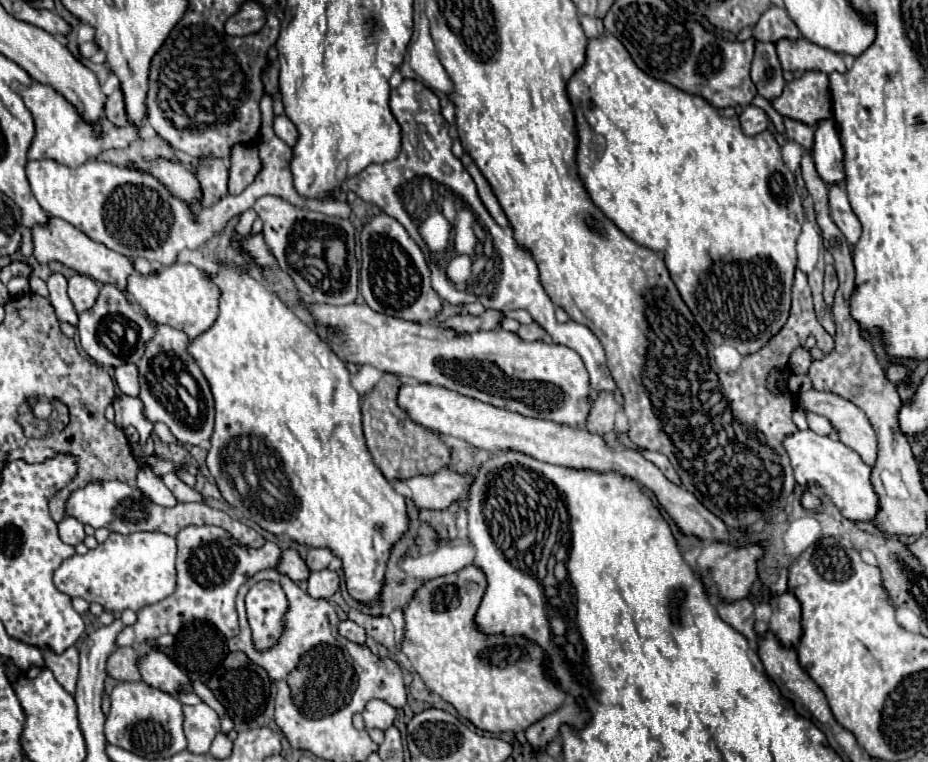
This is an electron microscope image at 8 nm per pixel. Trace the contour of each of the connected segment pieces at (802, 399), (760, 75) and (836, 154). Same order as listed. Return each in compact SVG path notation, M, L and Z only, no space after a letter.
M818 390L802 392L798 396L798 406L804 408L806 412L814 412L814 414L826 416L832 422L832 426L836 428L836 432L840 434L840 442L844 442L846 446L856 450L860 454L862 462L866 462L868 466L876 464L876 458L878 458L878 438L876 438L876 432L874 432L872 424L866 418L866 414L858 406L854 406L848 400L844 400L842 396L836 396L836 394L830 394L830 392L818 392Z
M756 42L756 54L752 60L752 82L762 98L768 102L782 94L784 78L776 56L776 46L772 42Z
M834 120L820 122L816 126L816 136L814 136L814 150L812 158L816 164L816 170L824 184L828 186L842 186L846 182L846 172L844 172L844 158L842 158L842 146L838 140L838 130Z

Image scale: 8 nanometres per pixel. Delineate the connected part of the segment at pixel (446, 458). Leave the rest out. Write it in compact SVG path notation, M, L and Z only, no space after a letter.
M386 372L380 382L362 396L362 422L368 450L388 480L408 480L414 476L432 476L450 464L450 446L428 428L416 424L396 402L402 382Z

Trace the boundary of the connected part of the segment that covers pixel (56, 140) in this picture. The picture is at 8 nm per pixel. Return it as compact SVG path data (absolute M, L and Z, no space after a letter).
M34 82L32 86L22 86L18 92L20 92L26 108L32 112L34 124L36 124L36 136L30 146L28 160L50 158L50 160L56 160L64 166L80 166L90 156L98 156L100 152L110 150L110 148L126 148L132 140L138 138L136 126L118 128L118 126L110 124L106 118L100 118L98 124L88 124L78 114L78 110L52 86Z

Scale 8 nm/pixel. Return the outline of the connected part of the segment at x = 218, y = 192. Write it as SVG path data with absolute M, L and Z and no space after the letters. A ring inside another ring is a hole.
M200 156L194 174L200 182L200 192L202 198L198 206L210 208L214 206L222 196L228 194L228 164L224 164L220 158L214 156Z

